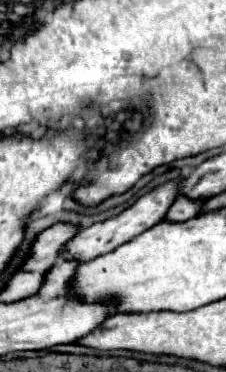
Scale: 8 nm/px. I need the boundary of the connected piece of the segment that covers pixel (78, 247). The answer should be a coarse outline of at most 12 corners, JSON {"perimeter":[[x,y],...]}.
{"perimeter":[[178,180],[76,232],[60,258],[88,262],[162,222]]}

